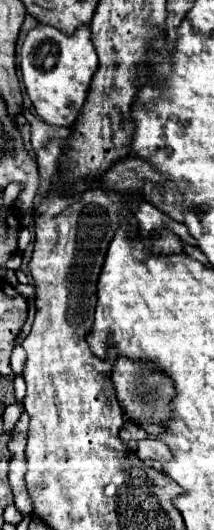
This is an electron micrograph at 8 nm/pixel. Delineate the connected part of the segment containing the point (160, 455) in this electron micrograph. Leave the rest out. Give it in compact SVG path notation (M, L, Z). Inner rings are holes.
M146 437L146 439L140 439L140 441L138 441L136 457L138 457L138 459L142 459L142 461L144 461L144 459L158 459L158 461L166 461L166 459L170 459L170 449L168 449L162 441Z

